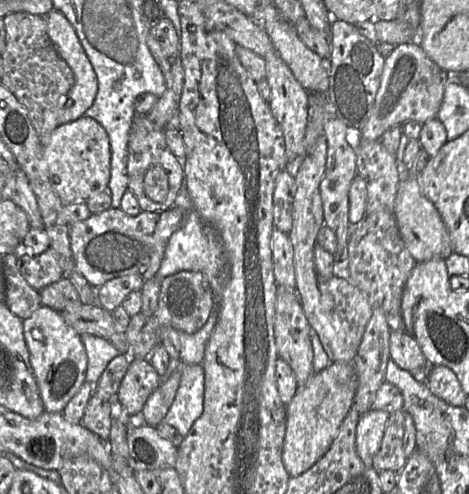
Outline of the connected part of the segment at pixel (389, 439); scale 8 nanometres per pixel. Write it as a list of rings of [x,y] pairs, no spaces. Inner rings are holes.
[[[397,410],[389,415],[379,451],[373,459],[377,471],[392,470],[397,474],[407,457],[403,447],[405,412]]]

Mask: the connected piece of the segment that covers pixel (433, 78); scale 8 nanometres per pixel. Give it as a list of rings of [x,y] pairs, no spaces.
[[[419,43],[396,45],[385,57],[381,82],[367,122],[360,129],[361,140],[380,140],[383,133],[407,121],[425,123],[436,118],[450,74],[424,52]]]

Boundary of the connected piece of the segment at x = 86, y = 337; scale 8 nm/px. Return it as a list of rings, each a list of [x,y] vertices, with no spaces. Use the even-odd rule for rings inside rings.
[[[81,334],[88,364],[85,381],[97,383],[108,363],[121,353],[109,341],[90,334]]]

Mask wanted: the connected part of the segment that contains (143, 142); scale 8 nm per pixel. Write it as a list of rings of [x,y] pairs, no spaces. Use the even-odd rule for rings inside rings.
[[[135,114],[129,131],[128,155],[127,155],[127,175],[128,190],[136,197],[141,211],[160,212],[168,210],[174,205],[177,194],[184,179],[183,161],[176,158],[170,151],[165,138],[165,129],[156,127],[145,115]],[[159,165],[164,169],[168,177],[168,192],[165,200],[154,202],[150,200],[144,192],[144,177],[150,166]]]

